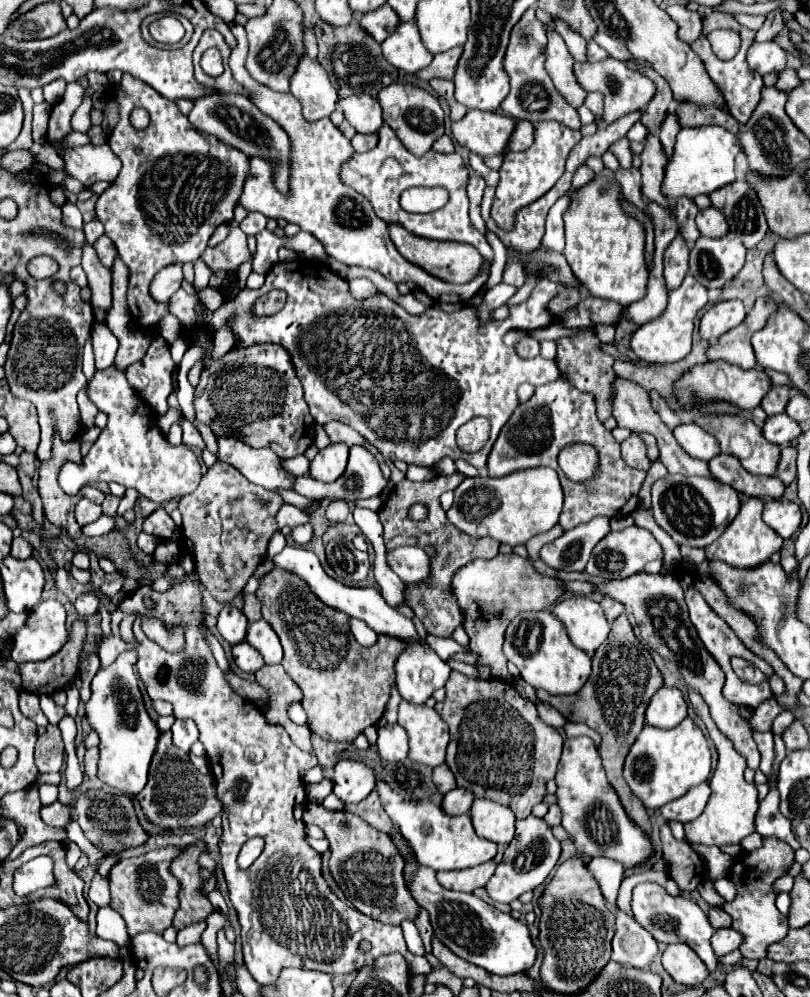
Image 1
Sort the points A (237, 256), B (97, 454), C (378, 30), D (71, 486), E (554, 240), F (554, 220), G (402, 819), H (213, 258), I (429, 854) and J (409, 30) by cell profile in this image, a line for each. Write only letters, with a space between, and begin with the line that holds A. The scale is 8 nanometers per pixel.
A H
B D
C
E F
G I
J

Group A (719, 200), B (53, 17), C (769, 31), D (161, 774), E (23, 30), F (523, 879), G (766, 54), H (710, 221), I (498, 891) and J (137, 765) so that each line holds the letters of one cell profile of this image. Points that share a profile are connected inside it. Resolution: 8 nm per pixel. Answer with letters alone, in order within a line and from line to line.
A
B E
C
D
F I
G
H
J

